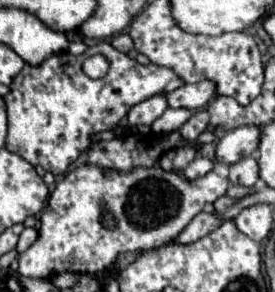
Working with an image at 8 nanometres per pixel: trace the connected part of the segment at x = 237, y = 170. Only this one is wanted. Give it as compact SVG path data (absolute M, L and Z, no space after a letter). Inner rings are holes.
M244 157L238 163L230 165L230 175L228 175L232 185L242 185L242 187L252 187L258 181L258 163L254 157Z

